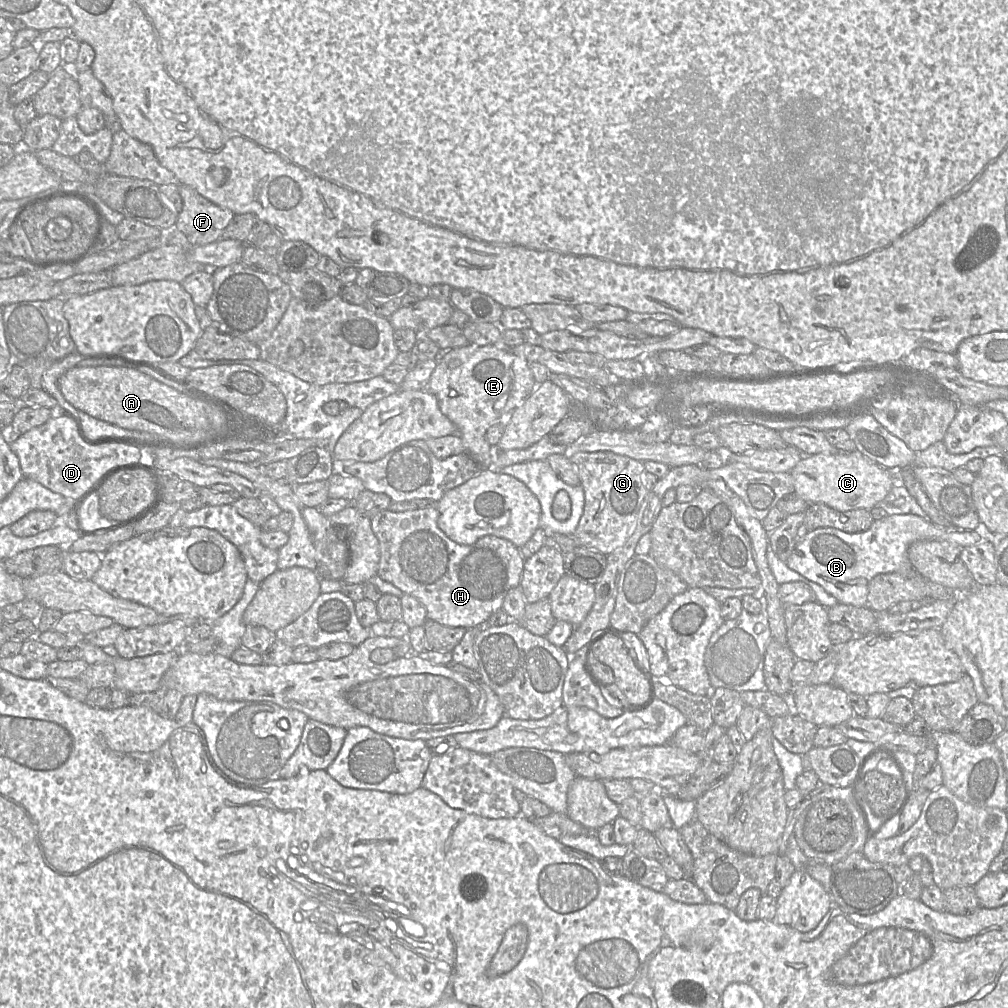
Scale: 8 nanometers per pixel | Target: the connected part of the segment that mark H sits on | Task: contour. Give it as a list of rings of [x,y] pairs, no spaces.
[[[435,505],[403,512],[387,509],[373,516],[371,526],[381,552],[377,575],[415,597],[426,608],[427,619],[449,627],[486,626],[488,618],[502,608],[507,593],[519,587],[525,559],[511,541],[493,535],[481,537],[469,545],[456,543],[438,527],[438,518]]]

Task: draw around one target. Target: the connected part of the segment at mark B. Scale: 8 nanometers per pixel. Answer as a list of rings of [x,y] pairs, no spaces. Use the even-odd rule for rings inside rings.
[[[895,514],[874,520],[871,527],[863,532],[847,533],[832,527],[817,528],[808,531],[797,544],[786,565],[822,586],[839,603],[866,607],[868,585],[874,576],[892,572],[915,575],[916,570],[908,558],[908,548],[919,540],[943,540],[964,548],[983,540],[983,527],[980,521],[976,530],[959,530],[937,526],[927,517]]]

